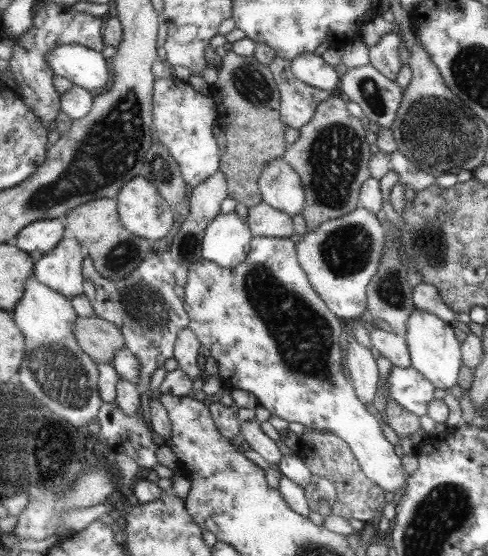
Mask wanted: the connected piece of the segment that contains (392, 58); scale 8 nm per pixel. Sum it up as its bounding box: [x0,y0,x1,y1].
[370,31,401,81]

